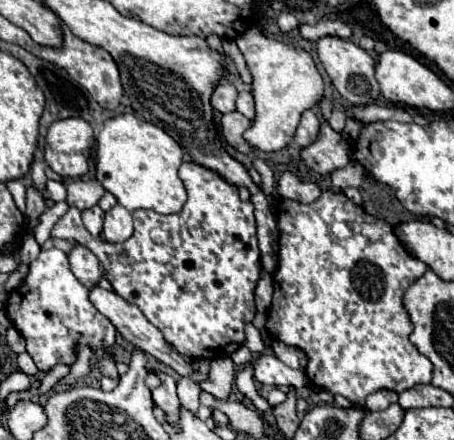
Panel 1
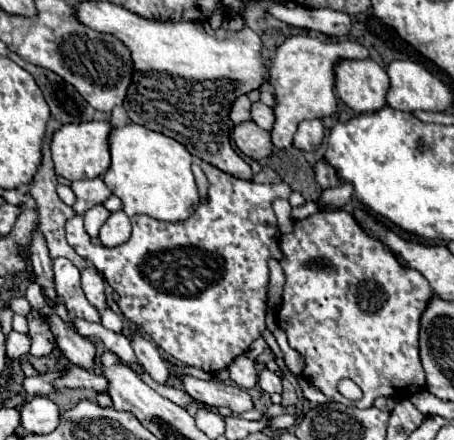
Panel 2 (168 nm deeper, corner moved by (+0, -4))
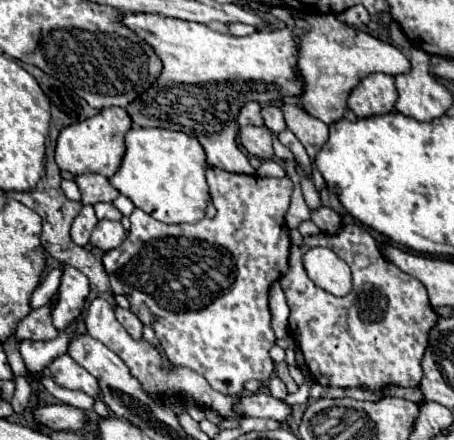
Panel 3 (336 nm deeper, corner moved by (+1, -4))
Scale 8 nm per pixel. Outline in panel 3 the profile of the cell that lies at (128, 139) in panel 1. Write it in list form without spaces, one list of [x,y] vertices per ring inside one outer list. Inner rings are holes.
[[[132,126],[126,134],[126,152],[118,172],[110,184],[132,200],[132,204],[164,224],[198,222],[204,218],[210,200],[208,184],[204,178],[206,156],[196,138],[184,132],[164,128]]]

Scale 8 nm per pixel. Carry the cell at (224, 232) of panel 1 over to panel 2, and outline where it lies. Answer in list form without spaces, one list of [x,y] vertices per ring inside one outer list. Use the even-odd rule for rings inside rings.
[[[201,162],[201,168],[209,180],[209,200],[183,222],[159,222],[145,214],[131,218],[131,238],[115,248],[91,244],[89,234],[83,228],[83,218],[75,216],[67,222],[67,242],[79,256],[89,260],[103,272],[105,280],[121,296],[119,308],[143,334],[147,334],[165,354],[183,362],[185,366],[199,368],[207,374],[225,370],[237,356],[247,352],[255,338],[265,330],[267,316],[267,286],[269,286],[269,258],[281,260],[279,248],[281,232],[273,212],[277,198],[289,198],[291,188],[287,182],[279,184],[255,184],[251,180],[239,180],[219,168]]]

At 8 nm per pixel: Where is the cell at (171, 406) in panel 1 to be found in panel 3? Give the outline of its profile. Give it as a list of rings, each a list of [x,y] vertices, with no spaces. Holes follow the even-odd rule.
[[[116,308],[116,318],[118,322],[128,330],[128,334],[136,340],[142,338],[142,322],[136,318],[136,314],[132,314],[130,310],[124,310],[124,308]]]

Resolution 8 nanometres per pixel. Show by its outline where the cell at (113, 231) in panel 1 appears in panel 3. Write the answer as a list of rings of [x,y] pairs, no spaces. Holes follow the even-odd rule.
[[[100,220],[92,232],[92,244],[96,244],[100,250],[108,252],[116,246],[122,244],[122,240],[126,238],[126,230],[122,228],[120,222],[116,220]]]

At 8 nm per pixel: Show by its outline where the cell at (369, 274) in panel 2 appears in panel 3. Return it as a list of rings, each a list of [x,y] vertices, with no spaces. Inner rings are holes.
[[[346,224],[336,234],[306,236],[302,246],[290,248],[290,270],[280,278],[280,284],[290,306],[290,336],[302,350],[306,368],[314,382],[332,388],[368,390],[382,390],[386,386],[408,388],[420,384],[420,360],[428,344],[428,332],[436,324],[438,314],[432,310],[432,306],[428,306],[428,292],[424,290],[424,284],[416,282],[416,278],[412,278],[410,274],[404,274],[398,266],[392,266],[392,262],[388,262],[380,254],[376,240],[364,226]],[[312,246],[330,246],[352,268],[352,292],[348,296],[332,296],[330,292],[316,288],[314,282],[308,278],[306,270],[302,268],[302,252],[310,250]]]

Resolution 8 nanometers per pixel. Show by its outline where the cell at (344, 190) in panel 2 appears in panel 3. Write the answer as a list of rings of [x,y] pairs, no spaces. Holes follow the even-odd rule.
[[[326,206],[312,210],[312,220],[324,234],[336,234],[342,226],[342,218],[338,216],[338,212],[334,212],[332,208],[326,208]]]

